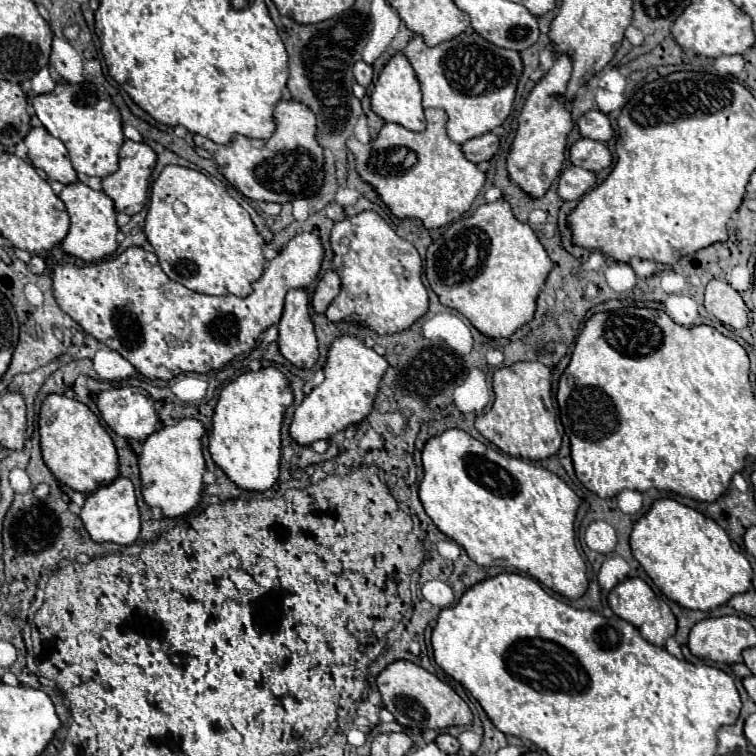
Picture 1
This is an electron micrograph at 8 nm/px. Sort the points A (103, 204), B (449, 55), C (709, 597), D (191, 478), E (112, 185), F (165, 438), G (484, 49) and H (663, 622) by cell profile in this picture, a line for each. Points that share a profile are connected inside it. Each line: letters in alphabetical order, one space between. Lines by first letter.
A
B G
C
D F
E
H

